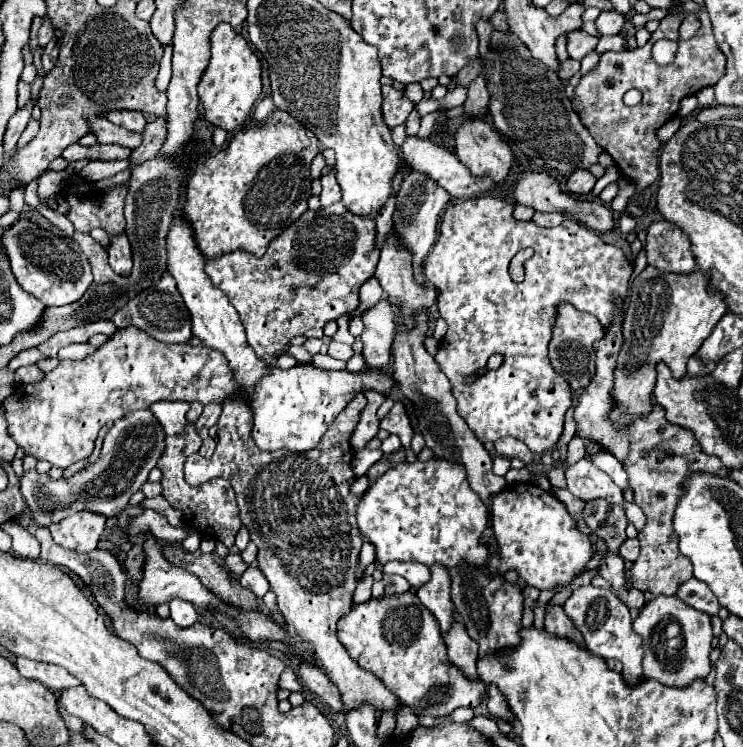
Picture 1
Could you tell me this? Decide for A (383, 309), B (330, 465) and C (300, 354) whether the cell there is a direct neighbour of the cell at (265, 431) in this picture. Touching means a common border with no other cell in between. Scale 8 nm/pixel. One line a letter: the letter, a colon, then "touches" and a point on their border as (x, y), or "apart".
A: touches (372, 370)
B: touches (285, 448)
C: touches (305, 363)

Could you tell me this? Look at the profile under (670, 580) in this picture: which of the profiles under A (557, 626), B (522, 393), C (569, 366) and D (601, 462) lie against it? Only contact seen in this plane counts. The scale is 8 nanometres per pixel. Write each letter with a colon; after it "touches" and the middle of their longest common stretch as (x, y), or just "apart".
A: apart
B: touches (612, 320)
C: touches (595, 361)
D: touches (620, 463)

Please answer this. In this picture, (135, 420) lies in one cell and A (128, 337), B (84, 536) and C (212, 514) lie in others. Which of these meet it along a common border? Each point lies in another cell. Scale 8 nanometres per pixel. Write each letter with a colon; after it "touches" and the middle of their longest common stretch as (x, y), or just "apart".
A: touches (130, 412)
B: touches (79, 511)
C: touches (162, 452)

